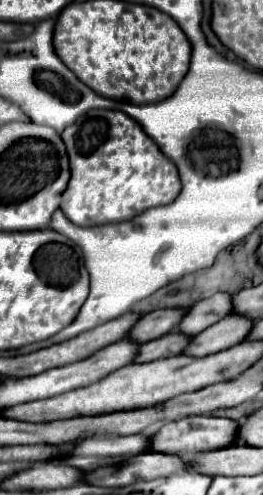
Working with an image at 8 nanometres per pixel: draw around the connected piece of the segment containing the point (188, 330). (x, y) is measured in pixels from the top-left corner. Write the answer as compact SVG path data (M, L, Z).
M215 293L213 297L203 299L195 303L191 309L187 309L183 319L179 321L177 327L171 329L171 333L185 333L187 337L193 337L203 329L207 329L209 325L213 325L215 321L227 317L229 313L231 313L231 295Z

